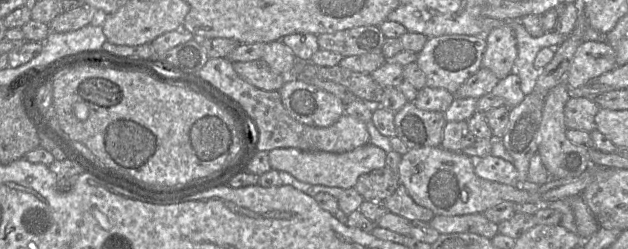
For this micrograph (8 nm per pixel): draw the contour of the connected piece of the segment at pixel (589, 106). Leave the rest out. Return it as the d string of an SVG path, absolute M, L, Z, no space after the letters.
M571 96L564 110L567 128L586 132L596 130L595 116L599 109L594 98Z

